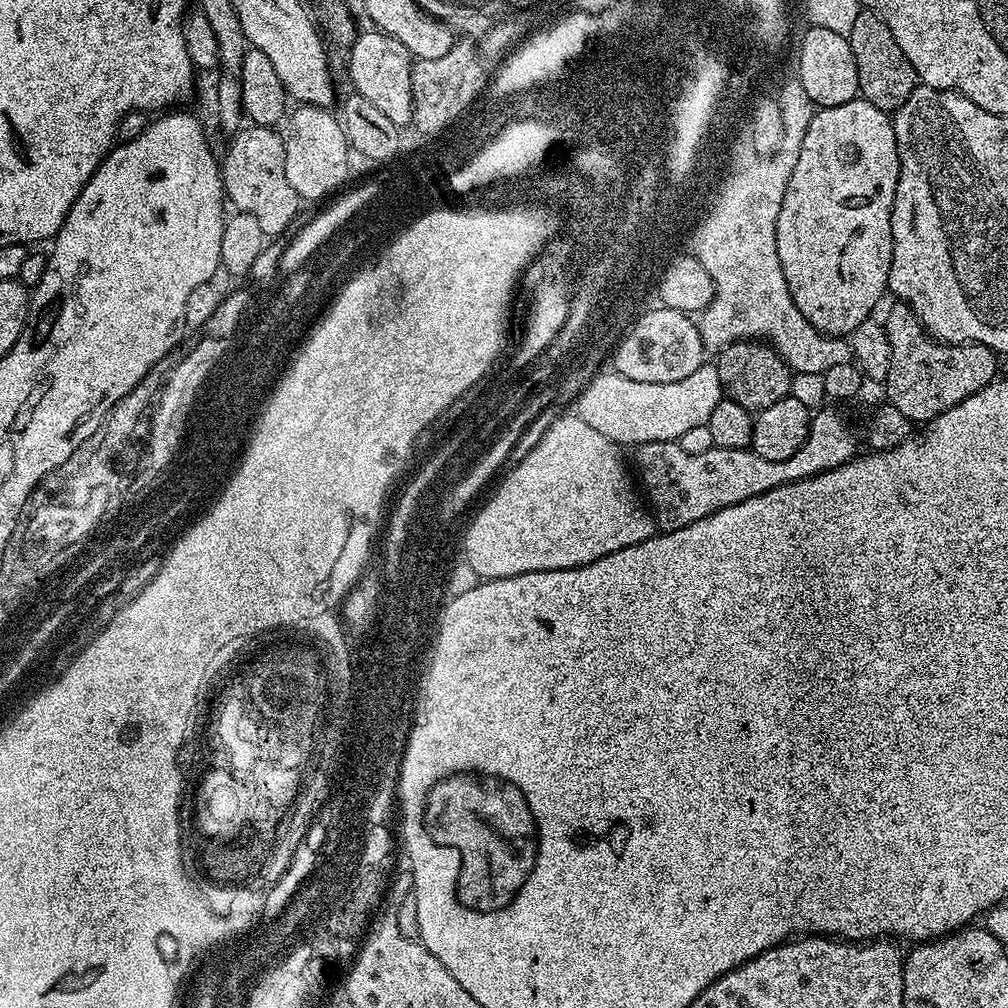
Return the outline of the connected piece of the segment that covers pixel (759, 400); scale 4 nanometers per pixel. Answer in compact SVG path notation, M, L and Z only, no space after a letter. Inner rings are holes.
M736 340L719 349L718 358L714 363L718 370L718 378L723 395L727 399L738 402L750 413L761 412L766 406L774 406L783 396L793 391L792 379L794 373L787 364L781 360L777 352L773 352L767 343L754 340Z

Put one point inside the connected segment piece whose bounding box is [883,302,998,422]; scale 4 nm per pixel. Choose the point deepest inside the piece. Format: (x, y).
(926, 377)

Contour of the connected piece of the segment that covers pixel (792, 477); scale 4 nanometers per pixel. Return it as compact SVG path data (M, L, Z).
M824 408L813 415L806 442L802 442L799 450L782 462L770 462L770 458L762 458L762 454L752 451L751 447L714 446L706 450L706 454L686 454L686 450L682 450L680 443L674 440L638 444L634 452L636 468L640 471L639 483L656 527L660 532L673 532L726 506L746 502L746 498L754 498L766 490L834 470L857 455L858 448L855 434L848 429L847 418L832 408Z

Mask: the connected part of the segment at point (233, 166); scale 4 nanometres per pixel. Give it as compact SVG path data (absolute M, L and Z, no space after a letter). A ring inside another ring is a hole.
M244 126L231 137L219 165L227 203L237 212L250 214L262 226L265 237L280 238L300 212L302 201L286 178L283 135L275 127Z

